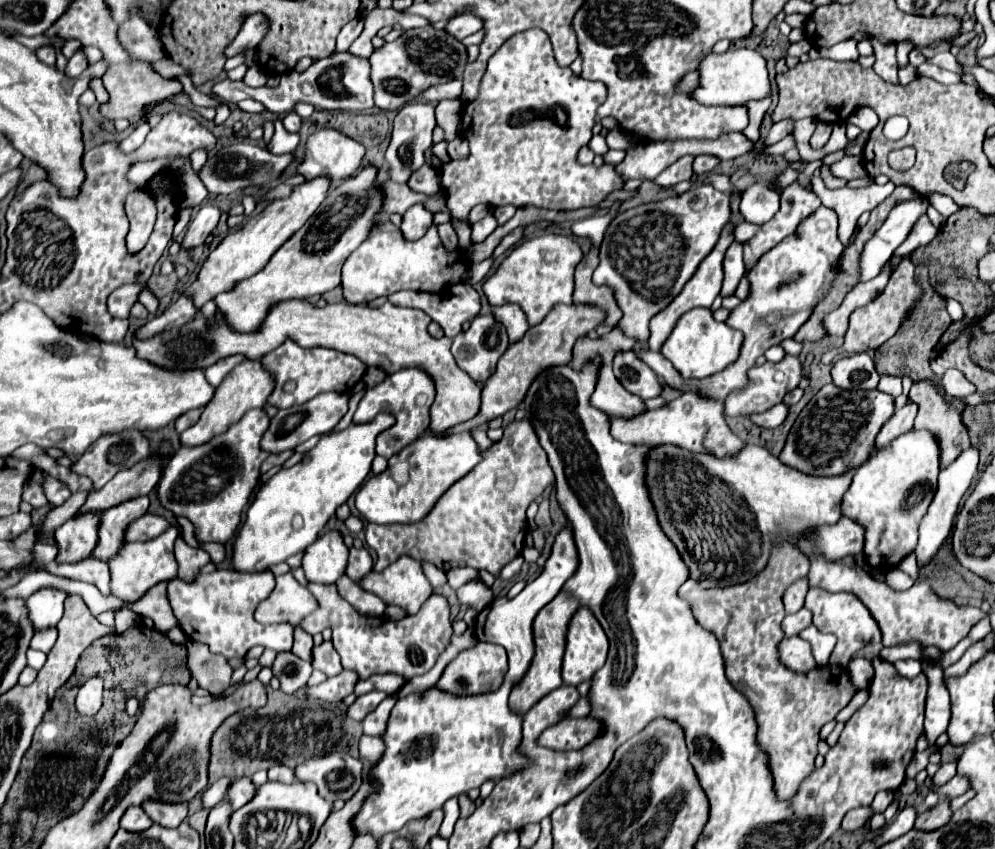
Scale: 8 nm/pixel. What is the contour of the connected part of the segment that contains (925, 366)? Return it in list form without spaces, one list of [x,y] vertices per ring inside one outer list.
[[[917,266],[917,280],[919,284],[923,286],[925,294],[923,294],[923,300],[919,302],[919,308],[915,308],[915,312],[911,312],[909,320],[903,322],[903,328],[899,328],[899,332],[887,340],[883,346],[879,346],[875,350],[875,368],[879,374],[893,374],[893,376],[909,376],[913,382],[925,378],[931,374],[931,368],[929,368],[929,354],[931,350],[937,346],[941,334],[951,326],[951,318],[947,314],[947,304],[945,304],[945,298],[939,296],[931,284],[929,284],[929,276],[927,276],[927,266]]]

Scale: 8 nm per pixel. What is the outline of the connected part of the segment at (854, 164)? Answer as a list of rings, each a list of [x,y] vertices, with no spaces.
[[[845,156],[837,164],[833,164],[829,170],[831,170],[831,174],[835,178],[844,178],[847,181],[867,176],[867,172],[863,168],[863,160],[861,158],[853,158],[853,156]]]

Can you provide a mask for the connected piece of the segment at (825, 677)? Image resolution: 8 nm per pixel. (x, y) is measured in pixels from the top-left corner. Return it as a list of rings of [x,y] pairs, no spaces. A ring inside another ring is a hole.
[[[777,542],[771,548],[765,570],[743,584],[703,590],[693,580],[687,580],[679,590],[679,594],[683,594],[683,598],[691,604],[699,624],[721,640],[727,676],[749,698],[757,712],[757,740],[759,746],[769,752],[775,776],[775,794],[779,800],[795,796],[799,784],[813,772],[821,726],[831,722],[857,694],[849,670],[843,666],[827,664],[809,672],[793,672],[779,660],[777,646],[779,640],[785,638],[781,628],[785,618],[781,598],[785,588],[805,574],[807,556],[787,542]],[[721,614],[729,616],[727,622],[721,622]]]

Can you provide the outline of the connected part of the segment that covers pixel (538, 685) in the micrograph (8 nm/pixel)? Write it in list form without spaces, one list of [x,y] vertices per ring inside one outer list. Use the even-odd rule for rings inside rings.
[[[559,592],[559,596],[547,604],[547,608],[543,608],[539,612],[539,616],[533,622],[533,634],[535,634],[535,658],[531,662],[531,668],[527,670],[527,674],[523,676],[521,684],[517,684],[511,692],[509,698],[509,706],[517,712],[517,714],[525,714],[533,704],[537,704],[545,694],[549,694],[551,690],[559,688],[561,682],[561,660],[563,660],[563,652],[565,652],[565,638],[567,638],[567,628],[569,628],[569,620],[573,618],[573,614],[579,608],[579,600],[573,598],[569,592]]]

